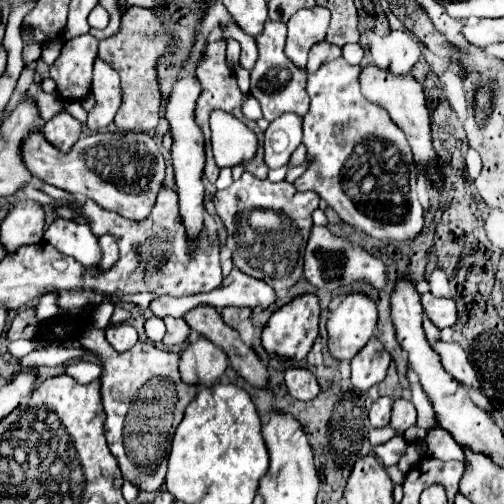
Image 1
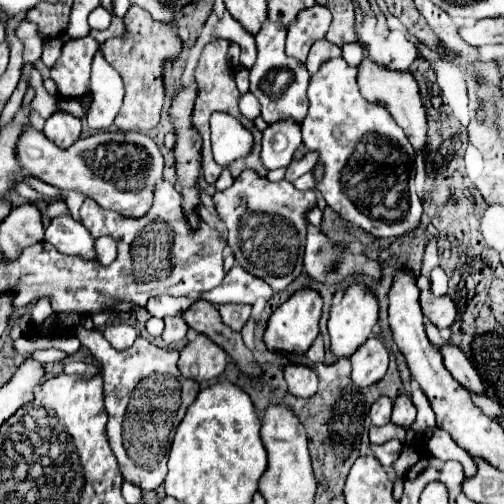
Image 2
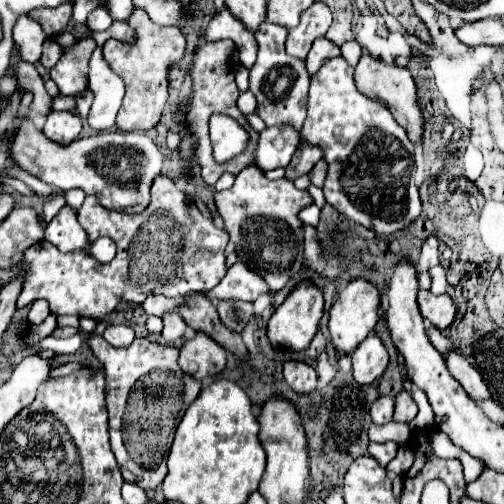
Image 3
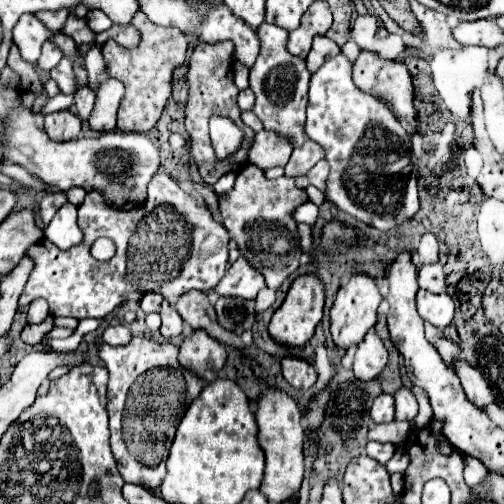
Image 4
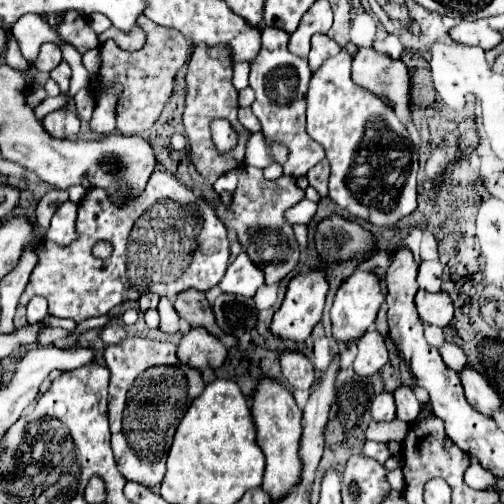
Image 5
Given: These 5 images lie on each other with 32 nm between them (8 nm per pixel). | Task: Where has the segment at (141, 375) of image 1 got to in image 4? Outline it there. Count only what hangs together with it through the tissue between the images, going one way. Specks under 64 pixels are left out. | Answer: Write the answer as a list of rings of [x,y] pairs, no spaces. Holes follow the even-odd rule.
[[[134,336],[126,346],[98,344],[98,356],[108,370],[110,446],[124,482],[154,490],[166,476],[166,458],[174,432],[204,384],[178,364],[178,348],[170,342],[154,342]]]

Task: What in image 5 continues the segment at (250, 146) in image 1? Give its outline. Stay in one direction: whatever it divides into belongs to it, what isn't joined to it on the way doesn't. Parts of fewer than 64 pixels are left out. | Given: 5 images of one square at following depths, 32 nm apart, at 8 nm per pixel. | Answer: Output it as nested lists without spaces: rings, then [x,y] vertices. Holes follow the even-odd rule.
[[[216,118],[212,120],[210,124],[210,130],[212,130],[212,140],[214,140],[214,146],[220,154],[226,154],[230,152],[236,144],[238,144],[238,130],[224,118]]]

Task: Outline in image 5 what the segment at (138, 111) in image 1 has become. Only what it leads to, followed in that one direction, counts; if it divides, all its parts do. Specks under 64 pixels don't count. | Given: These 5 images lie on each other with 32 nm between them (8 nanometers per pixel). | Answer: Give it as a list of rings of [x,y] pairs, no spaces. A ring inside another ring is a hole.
[[[144,14],[138,16],[136,24],[150,24],[150,42],[146,42],[140,50],[136,52],[126,52],[118,48],[114,40],[106,40],[100,46],[100,56],[102,56],[102,80],[114,80],[124,86],[124,92],[118,100],[118,132],[122,134],[142,134],[152,124],[158,120],[164,104],[168,102],[174,86],[174,76],[176,72],[186,64],[188,60],[188,50],[190,42],[176,32],[174,28],[164,28],[158,24],[152,24]]]

